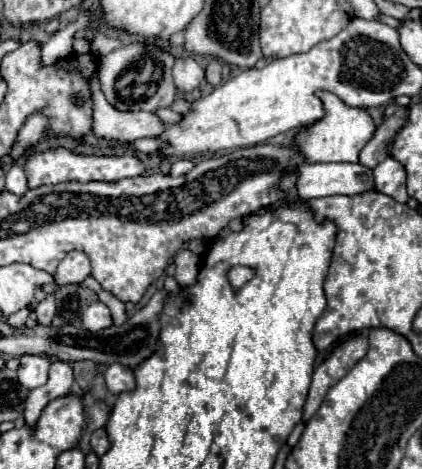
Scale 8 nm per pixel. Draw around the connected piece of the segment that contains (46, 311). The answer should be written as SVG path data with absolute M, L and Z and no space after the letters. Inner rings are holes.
M47 294L47 298L43 302L39 302L33 310L37 314L37 324L41 326L49 326L53 316L55 316L55 296Z

